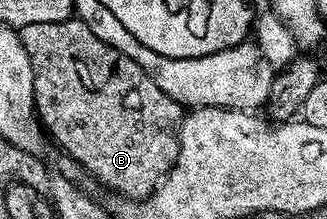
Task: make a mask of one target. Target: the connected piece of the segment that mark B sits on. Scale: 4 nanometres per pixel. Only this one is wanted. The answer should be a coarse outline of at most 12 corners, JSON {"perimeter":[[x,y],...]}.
{"perimeter":[[74,16],[18,35],[35,113],[112,195],[148,198],[185,113]]}

